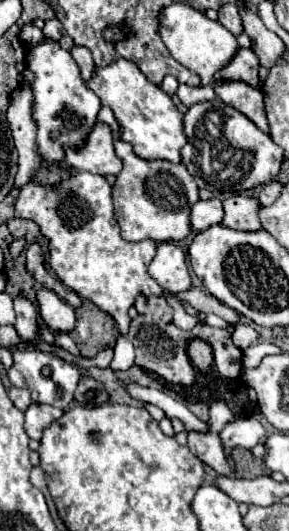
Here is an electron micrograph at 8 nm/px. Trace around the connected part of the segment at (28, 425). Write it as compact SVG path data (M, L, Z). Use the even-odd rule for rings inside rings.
M32 403L28 409L26 409L26 423L24 423L24 429L28 433L30 439L40 439L42 437L42 431L54 423L56 419L62 417L62 409L58 407L52 407L52 405L42 405L42 403Z

